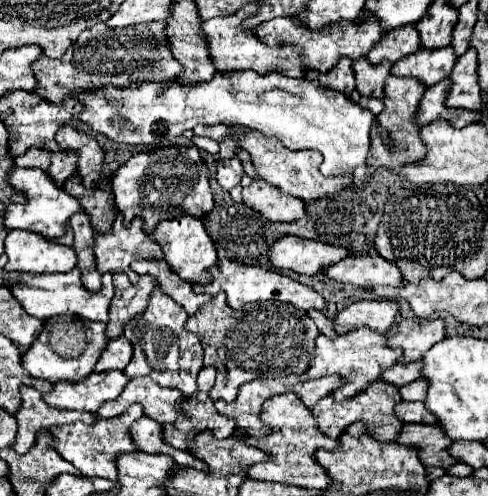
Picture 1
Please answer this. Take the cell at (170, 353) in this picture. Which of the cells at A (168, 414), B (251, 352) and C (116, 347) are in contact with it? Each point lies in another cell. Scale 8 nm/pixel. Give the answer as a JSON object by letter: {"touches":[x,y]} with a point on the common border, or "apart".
{"A":{"touches":[160,385]},"B":{"touches":[197,337]},"C":{"touches":[132,350]}}

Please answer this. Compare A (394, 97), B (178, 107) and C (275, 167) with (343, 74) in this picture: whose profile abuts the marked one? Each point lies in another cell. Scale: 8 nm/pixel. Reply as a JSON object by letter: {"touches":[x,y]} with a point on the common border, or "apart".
{"A":"apart","B":{"touches":[327,87]},"C":"apart"}

